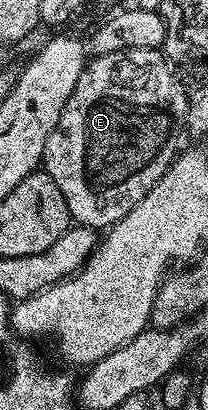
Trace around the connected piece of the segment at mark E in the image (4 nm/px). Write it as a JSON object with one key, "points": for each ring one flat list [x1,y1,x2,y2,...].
{"points":[[159,49,116,50,116,54,94,56,80,74,80,82,76,82,76,90,72,90,72,98,68,98,60,114,60,122,56,122,56,130,52,130,42,155,44,170,52,178,52,182,60,186,60,194,64,194,64,202,68,202,71,221,75,225,95,230,108,230,113,224,120,222,120,218,124,218,124,214,128,214,128,210,132,210,132,206,136,206,136,202,140,202,140,198,144,198,144,194,148,194,148,190,152,190,152,186,156,186,156,182,160,182,162,175,170,169,170,163,183,147,182,135,187,135,188,132,186,119,189,113,190,107,186,92,182,88,182,81,178,79,170,61]]}

